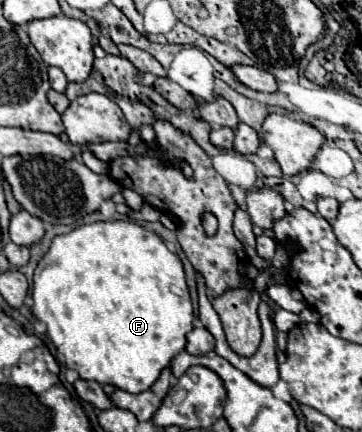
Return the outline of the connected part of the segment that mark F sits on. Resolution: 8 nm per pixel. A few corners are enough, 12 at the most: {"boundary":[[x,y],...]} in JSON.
{"boundary":[[130,220],[56,236],[32,312],[80,378],[152,388],[194,328]]}

